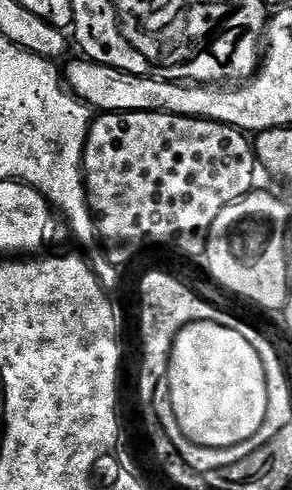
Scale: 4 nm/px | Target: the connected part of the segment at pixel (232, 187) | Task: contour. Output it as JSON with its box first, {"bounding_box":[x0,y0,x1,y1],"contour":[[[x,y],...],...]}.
{"bounding_box":[84,111,256,265],"contour":[[[157,111],[97,114],[84,146],[84,188],[88,204],[110,261],[117,265],[124,265],[143,243],[168,243],[171,239],[178,250],[203,256],[208,249],[208,231],[218,213],[254,190],[256,171],[253,144],[237,127]]]}

